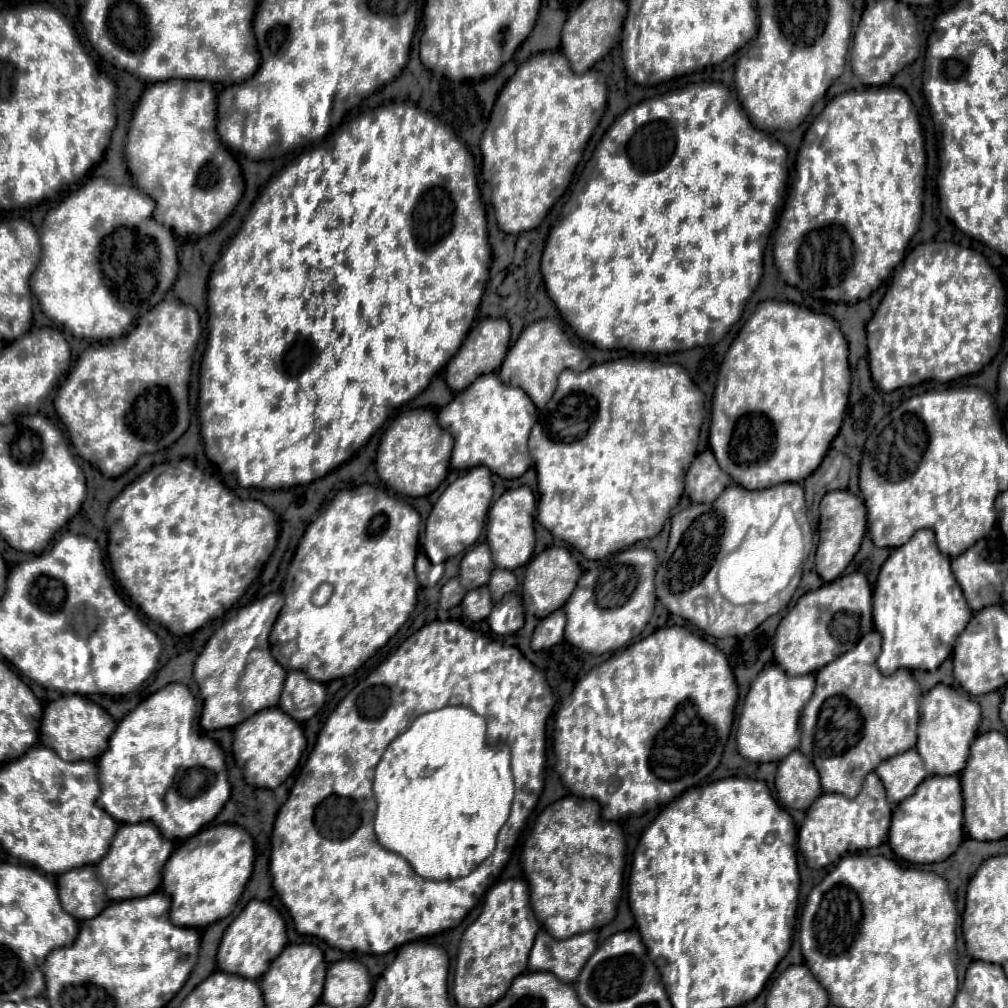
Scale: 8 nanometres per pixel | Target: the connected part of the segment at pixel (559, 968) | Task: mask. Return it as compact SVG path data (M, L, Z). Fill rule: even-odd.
M539 931L529 953L529 971L551 971L563 983L575 983L585 961L597 949L597 933L579 933L569 939L553 939L547 931Z

